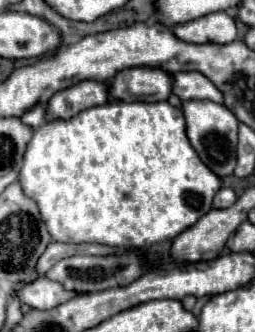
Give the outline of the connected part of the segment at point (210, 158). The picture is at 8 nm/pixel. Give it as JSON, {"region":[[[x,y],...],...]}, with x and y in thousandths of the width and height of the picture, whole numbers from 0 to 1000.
{"region":[[[827,301],[725,307],[718,313],[718,343],[725,343],[725,361],[733,361],[733,410],[749,422],[749,440],[765,446],[765,458],[796,482],[796,494],[820,512],[835,512],[859,536],[906,530],[914,506],[929,494],[922,452],[929,452],[937,361],[922,355],[922,343],[898,325],[882,325],[867,313],[843,313]]]}

